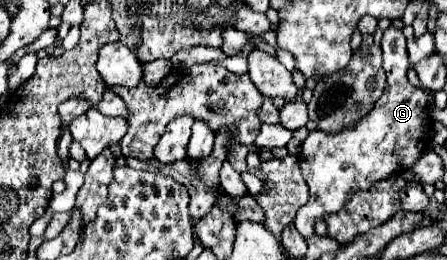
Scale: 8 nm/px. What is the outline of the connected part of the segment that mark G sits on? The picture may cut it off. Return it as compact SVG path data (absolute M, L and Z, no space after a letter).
M393 25L383 33L383 41L381 41L381 49L383 49L383 69L387 71L387 87L381 95L381 99L375 103L373 111L369 111L369 115L365 115L365 119L361 119L361 123L353 123L353 127L347 127L345 131L339 131L339 135L327 135L319 129L309 131L307 139L301 145L301 153L299 153L299 165L301 165L301 173L303 179L309 187L309 201L307 205L301 207L301 211L297 213L295 221L297 221L297 231L303 237L309 237L315 229L315 221L323 219L329 213L337 213L355 191L359 189L369 189L373 183L409 169L425 151L425 147L431 141L431 115L427 111L427 95L421 87L415 87L409 83L407 79L407 71L409 71L409 57L407 57L407 47L405 47L405 35L401 29L395 29Z

